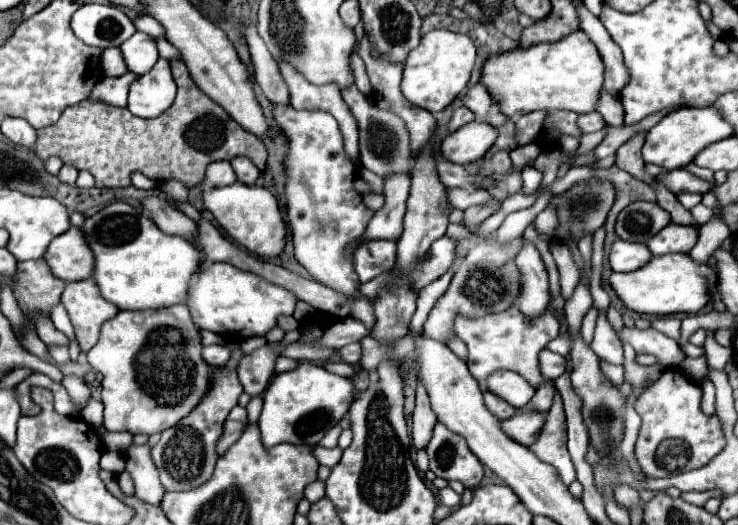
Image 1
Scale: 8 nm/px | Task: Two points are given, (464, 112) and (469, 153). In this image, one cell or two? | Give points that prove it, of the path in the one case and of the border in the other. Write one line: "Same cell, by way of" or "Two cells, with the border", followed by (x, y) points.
Two cells, with the border (449, 133), (453, 133), (454, 131), (460, 129), (460, 127), (463, 127), (464, 125), (467, 125), (468, 123), (472, 123), (472, 121), (477, 120)

